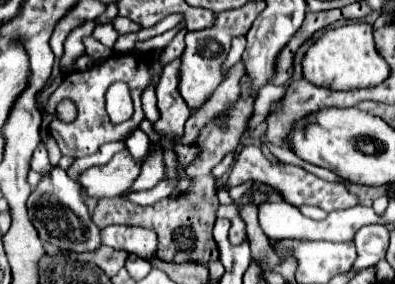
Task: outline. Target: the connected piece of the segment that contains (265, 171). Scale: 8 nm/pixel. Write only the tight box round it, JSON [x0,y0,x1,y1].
[218,146,360,212]

